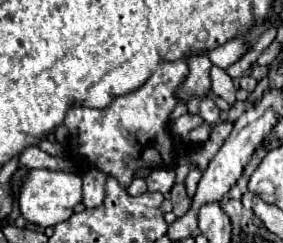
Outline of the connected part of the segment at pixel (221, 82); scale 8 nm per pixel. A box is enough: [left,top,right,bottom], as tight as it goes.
[210,67,236,105]

